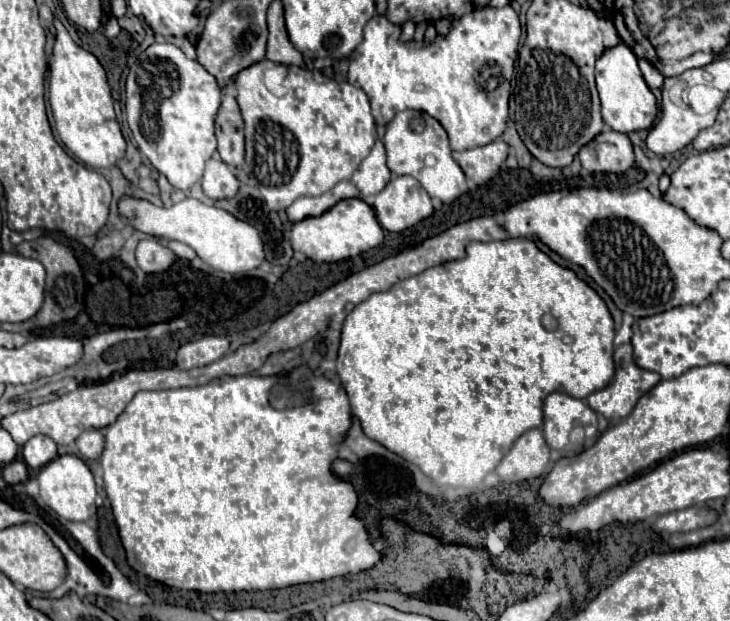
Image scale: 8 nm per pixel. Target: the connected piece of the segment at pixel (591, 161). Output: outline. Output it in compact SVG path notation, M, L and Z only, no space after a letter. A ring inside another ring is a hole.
M605 128L595 140L579 150L581 166L589 172L615 172L629 170L635 162L633 144L627 134Z

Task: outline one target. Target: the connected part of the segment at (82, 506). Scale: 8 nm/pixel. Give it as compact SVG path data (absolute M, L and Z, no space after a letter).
M63 454L51 460L51 464L43 466L39 476L39 486L41 486L41 498L49 508L53 508L61 518L71 520L71 522L85 522L87 518L95 516L95 498L97 498L97 488L91 470L87 464L77 458L75 454Z

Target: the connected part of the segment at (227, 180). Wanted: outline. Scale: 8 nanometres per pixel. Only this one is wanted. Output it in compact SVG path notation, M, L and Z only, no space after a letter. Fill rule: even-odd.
M211 158L203 174L203 192L213 200L223 200L235 196L237 190L239 180L235 178L233 170L227 164L223 164L223 160Z

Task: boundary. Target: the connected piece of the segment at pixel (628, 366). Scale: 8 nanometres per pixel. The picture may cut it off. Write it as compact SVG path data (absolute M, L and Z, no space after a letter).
M621 344L615 348L615 366L613 382L605 390L593 392L587 398L591 410L603 414L607 420L625 418L637 400L661 380L657 372L643 370L633 362L631 344Z

